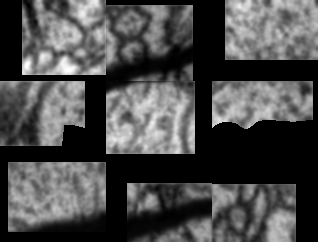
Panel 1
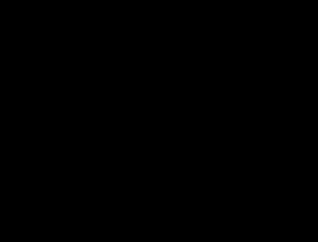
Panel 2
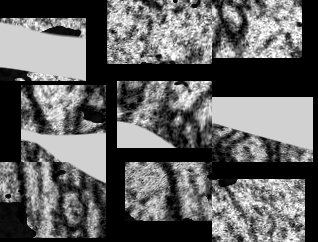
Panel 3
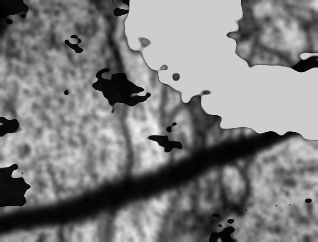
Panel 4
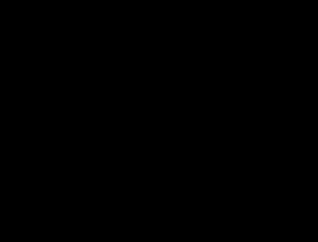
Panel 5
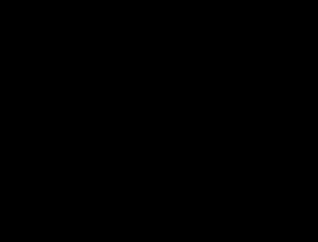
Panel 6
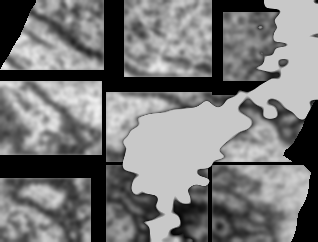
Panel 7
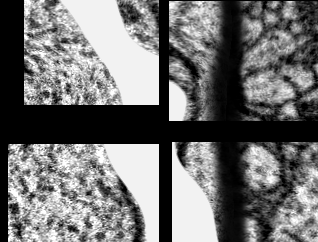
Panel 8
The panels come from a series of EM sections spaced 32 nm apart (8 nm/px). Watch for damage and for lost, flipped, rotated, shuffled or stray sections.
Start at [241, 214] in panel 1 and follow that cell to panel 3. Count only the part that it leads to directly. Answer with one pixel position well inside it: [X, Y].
[97, 100]

